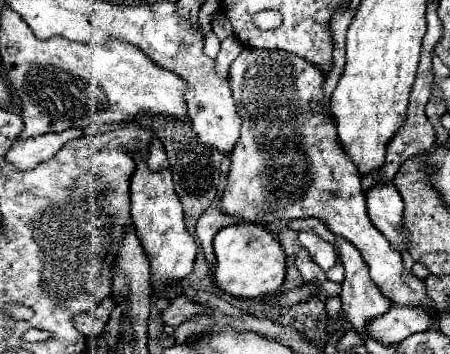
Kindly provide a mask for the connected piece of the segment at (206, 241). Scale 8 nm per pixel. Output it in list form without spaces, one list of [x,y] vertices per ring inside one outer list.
[[[213,202],[213,204],[205,210],[205,214],[199,218],[199,222],[197,222],[197,236],[199,236],[201,248],[203,248],[203,254],[205,254],[207,262],[209,262],[209,266],[215,264],[215,254],[213,254],[213,238],[215,238],[215,234],[217,234],[221,228],[231,226],[231,224],[235,224],[235,222],[237,222],[237,220],[233,220],[231,216],[219,212],[217,202]]]

